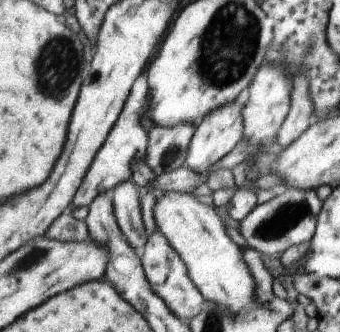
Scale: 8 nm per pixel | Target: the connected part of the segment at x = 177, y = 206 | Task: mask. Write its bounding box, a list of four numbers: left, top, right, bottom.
[153,191,256,315]

